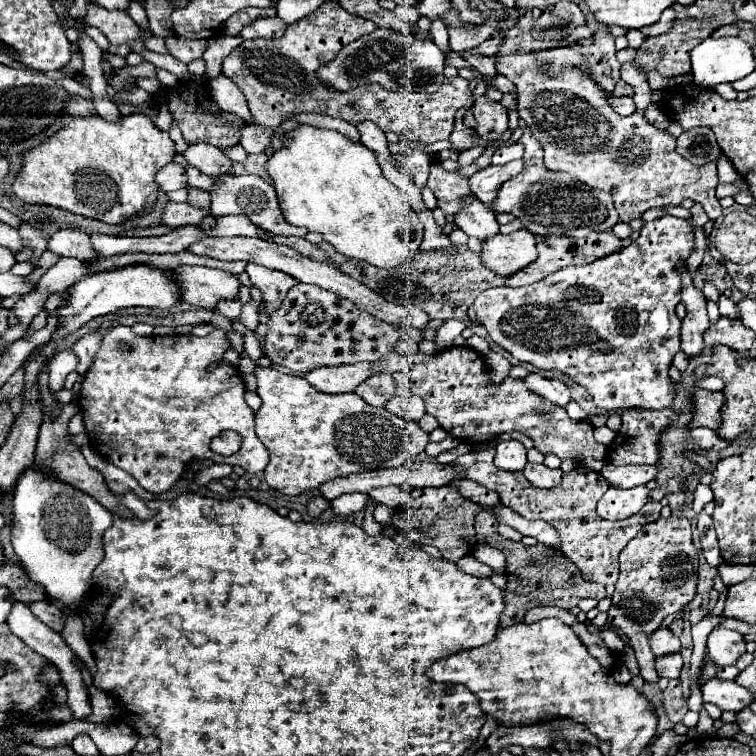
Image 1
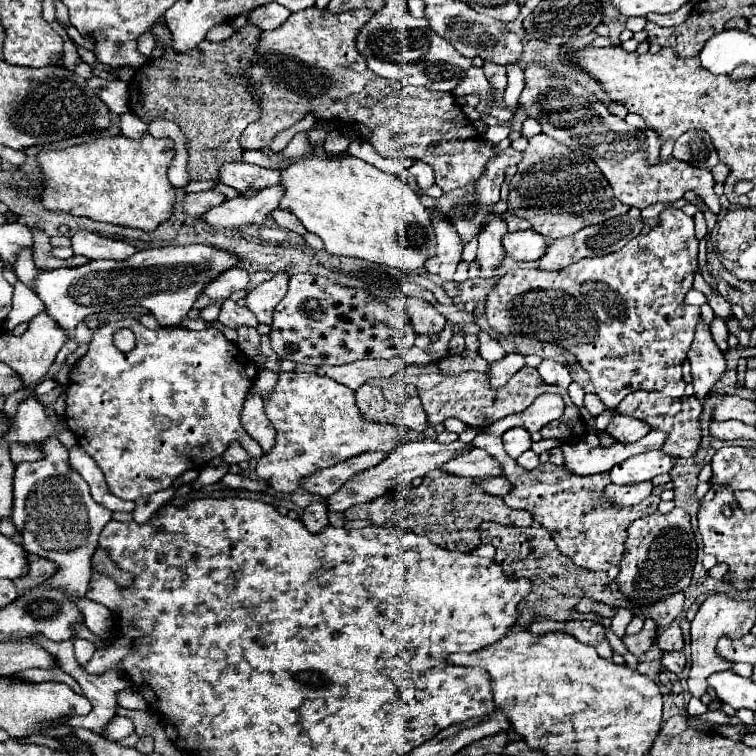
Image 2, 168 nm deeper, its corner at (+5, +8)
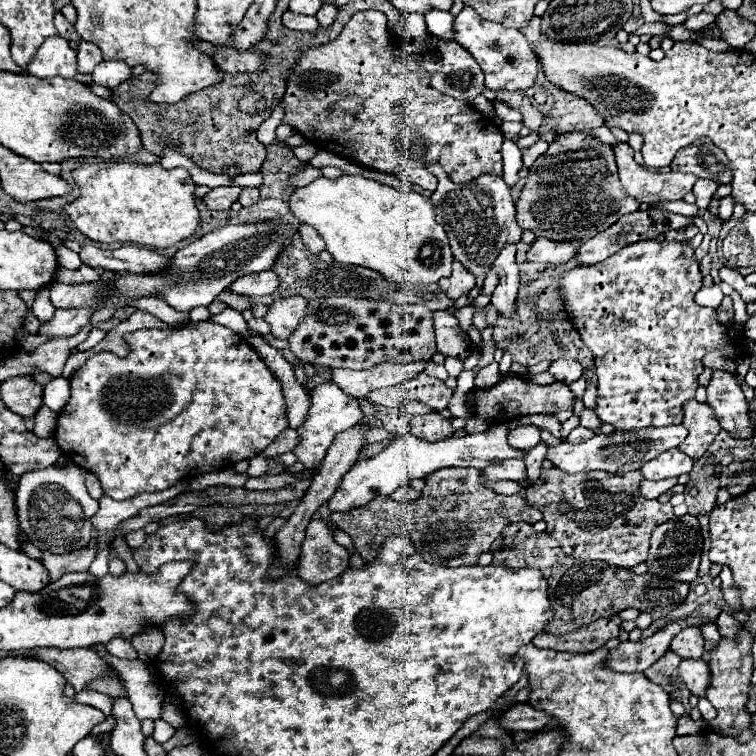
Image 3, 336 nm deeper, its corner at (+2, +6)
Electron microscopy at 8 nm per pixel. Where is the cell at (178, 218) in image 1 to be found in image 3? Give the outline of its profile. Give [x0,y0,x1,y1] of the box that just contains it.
[203,186,241,210]

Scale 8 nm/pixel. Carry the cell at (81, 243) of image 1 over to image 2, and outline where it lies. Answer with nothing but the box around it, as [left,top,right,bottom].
[70,230,136,260]

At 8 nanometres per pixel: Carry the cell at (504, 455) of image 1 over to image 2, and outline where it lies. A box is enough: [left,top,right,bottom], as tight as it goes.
[502,428,532,460]

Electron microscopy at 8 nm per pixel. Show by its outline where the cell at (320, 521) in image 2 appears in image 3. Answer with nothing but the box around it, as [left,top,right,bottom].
[297,520,349,586]

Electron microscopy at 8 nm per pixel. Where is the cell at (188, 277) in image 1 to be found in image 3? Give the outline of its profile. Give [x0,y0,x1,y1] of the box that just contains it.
[229,270,279,296]

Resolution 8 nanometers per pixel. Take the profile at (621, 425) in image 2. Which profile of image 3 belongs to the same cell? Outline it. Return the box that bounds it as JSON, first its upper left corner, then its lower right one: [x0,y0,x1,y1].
[561,240,745,430]

